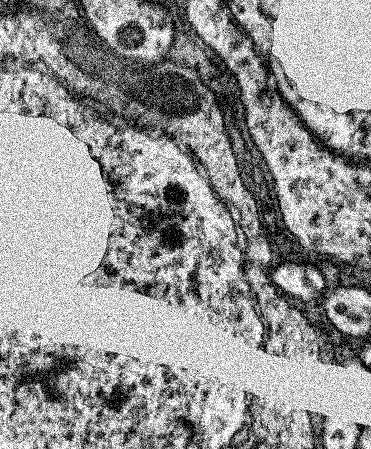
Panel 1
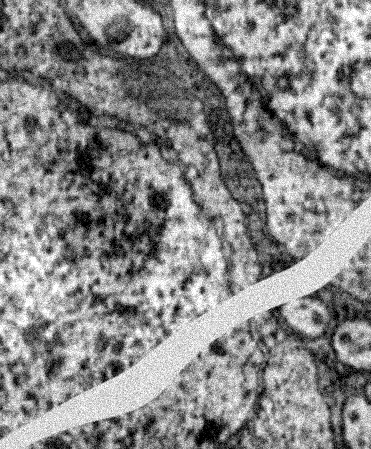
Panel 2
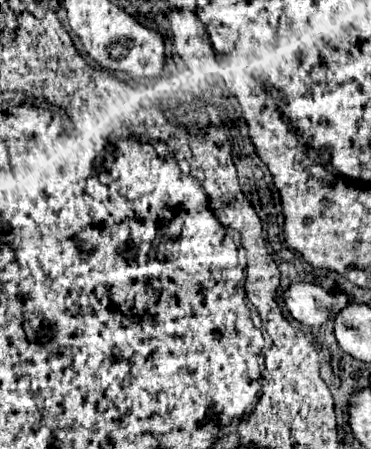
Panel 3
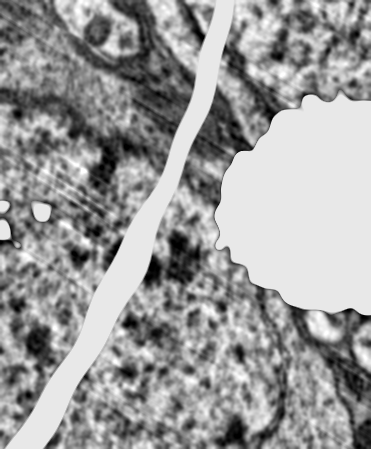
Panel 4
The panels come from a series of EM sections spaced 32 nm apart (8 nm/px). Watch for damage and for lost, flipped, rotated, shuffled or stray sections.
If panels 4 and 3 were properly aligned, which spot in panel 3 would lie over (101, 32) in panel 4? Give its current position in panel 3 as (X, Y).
(121, 49)

